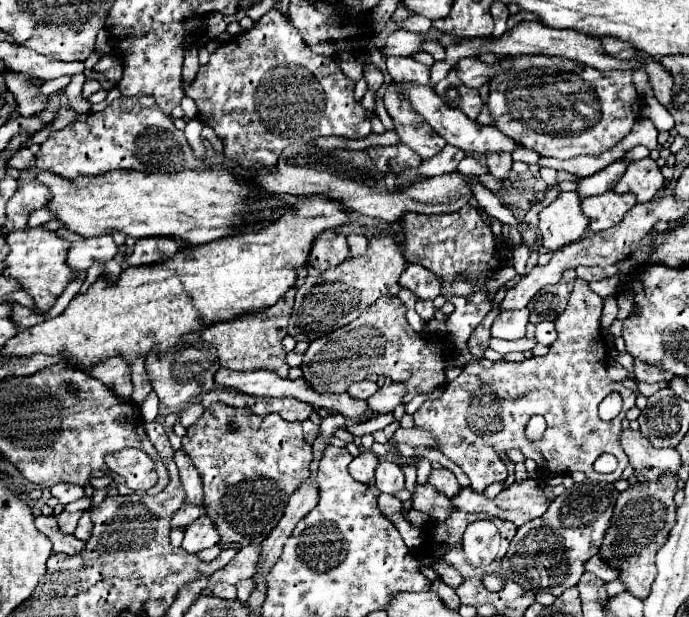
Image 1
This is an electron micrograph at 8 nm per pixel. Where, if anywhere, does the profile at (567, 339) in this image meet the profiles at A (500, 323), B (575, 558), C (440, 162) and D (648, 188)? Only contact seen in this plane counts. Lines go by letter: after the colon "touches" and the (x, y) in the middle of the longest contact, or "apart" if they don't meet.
A: apart
B: touches (599, 481)
C: apart
D: apart

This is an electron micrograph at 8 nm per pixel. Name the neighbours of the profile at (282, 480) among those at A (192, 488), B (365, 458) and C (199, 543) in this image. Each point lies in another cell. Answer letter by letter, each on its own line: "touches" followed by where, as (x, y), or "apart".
A: touches (197, 472)
B: apart
C: touches (214, 526)

